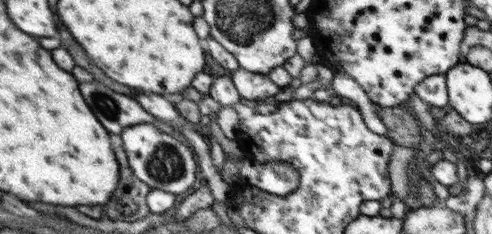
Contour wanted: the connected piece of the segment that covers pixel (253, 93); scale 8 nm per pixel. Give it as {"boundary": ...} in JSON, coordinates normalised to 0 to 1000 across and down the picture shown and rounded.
{"boundary":[[[488,291],[472,308],[470,329],[486,380],[490,415],[502,427],[528,436],[539,419],[551,419],[551,410],[567,402],[573,385],[573,376],[563,368],[541,316],[506,308],[504,299]]]}

